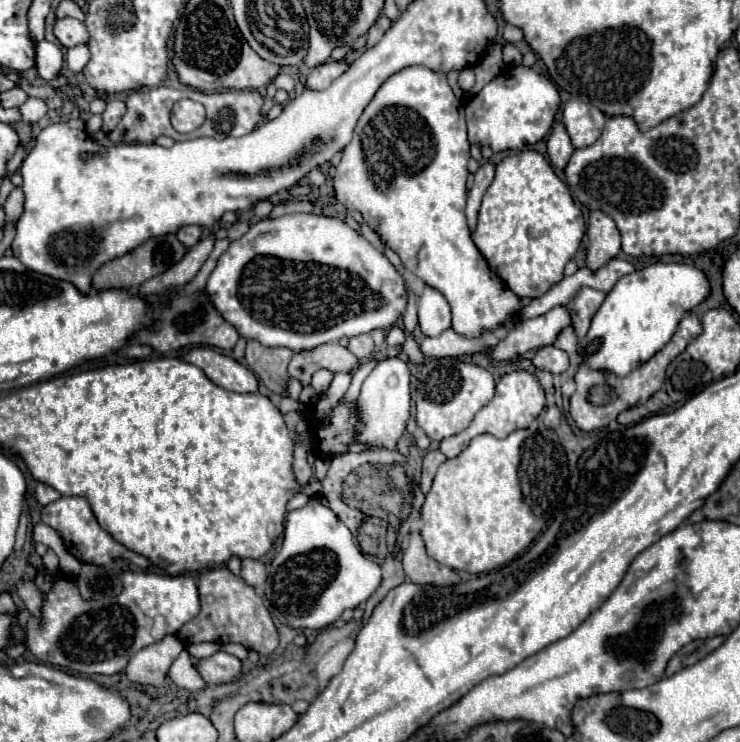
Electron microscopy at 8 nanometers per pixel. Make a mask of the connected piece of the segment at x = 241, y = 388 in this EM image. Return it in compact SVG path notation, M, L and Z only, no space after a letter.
M196 346L186 356L186 362L198 366L216 386L232 392L258 392L258 380L256 376L238 364L234 358L208 348L208 346Z

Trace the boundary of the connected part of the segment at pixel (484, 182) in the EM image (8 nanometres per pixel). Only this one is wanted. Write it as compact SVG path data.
M490 162L482 164L482 166L478 168L478 172L476 172L476 178L474 178L474 186L472 186L470 194L468 194L466 218L468 218L468 226L470 226L470 230L474 230L474 226L476 226L476 216L478 216L480 200L482 200L482 196L484 196L486 188L490 186L492 178L494 178L494 164L490 164Z

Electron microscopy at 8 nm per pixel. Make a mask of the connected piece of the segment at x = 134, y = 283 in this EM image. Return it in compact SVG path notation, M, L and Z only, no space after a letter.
M166 234L166 236L158 236L158 238L148 238L148 242L140 244L136 250L120 256L120 258L112 258L108 260L104 266L100 266L100 270L92 276L92 288L94 290L106 290L106 288L128 288L128 290L136 290L140 288L140 284L144 284L148 278L162 274L164 270L168 270L172 264L176 264L178 260L182 260L182 256L186 254L184 244L176 238L176 234Z

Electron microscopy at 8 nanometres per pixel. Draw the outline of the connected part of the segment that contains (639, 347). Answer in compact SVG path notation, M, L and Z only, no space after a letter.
M656 262L626 274L606 294L606 300L592 318L588 334L578 342L582 364L590 370L612 372L616 376L630 374L666 346L682 316L698 306L708 292L706 276L688 264Z

